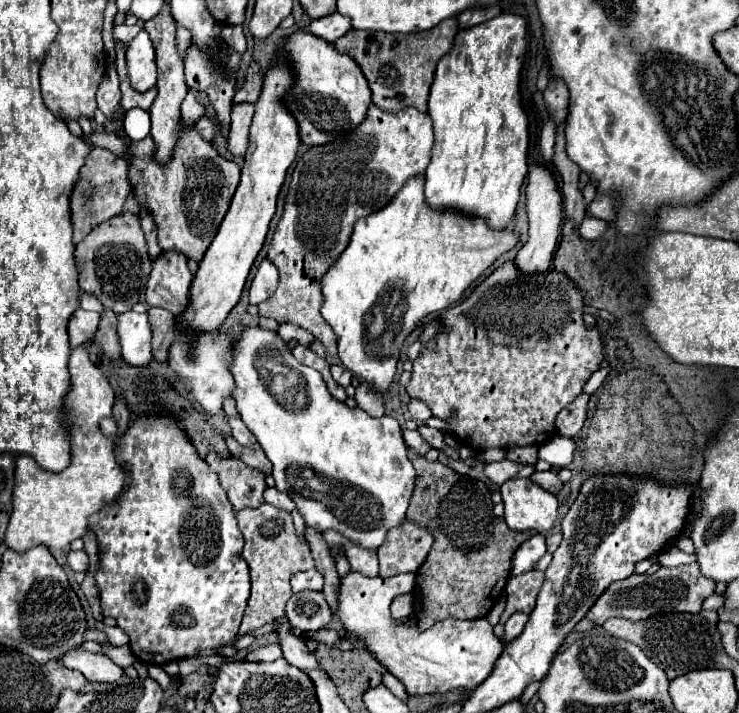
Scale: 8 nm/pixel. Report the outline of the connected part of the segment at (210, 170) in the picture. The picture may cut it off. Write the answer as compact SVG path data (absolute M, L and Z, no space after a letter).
M184 123L172 159L166 165L160 165L154 159L156 147L152 137L138 143L130 139L124 141L128 149L128 177L132 179L132 193L138 207L152 213L158 227L158 245L164 251L176 249L188 259L202 261L230 207L230 199L240 181L240 167L234 161L220 157L212 143L202 139L196 127L186 127Z

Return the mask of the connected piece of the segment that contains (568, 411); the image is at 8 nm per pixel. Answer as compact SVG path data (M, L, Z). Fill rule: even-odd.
M580 393L568 407L564 407L564 411L560 411L556 419L556 429L560 435L566 435L566 437L578 435L578 431L582 429L588 417L588 401L590 401L590 395Z

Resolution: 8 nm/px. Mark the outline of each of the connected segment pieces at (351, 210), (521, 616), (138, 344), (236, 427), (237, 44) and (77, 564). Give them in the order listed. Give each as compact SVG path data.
M370 105L368 115L360 123L360 127L350 131L344 139L310 147L298 159L292 171L284 213L278 221L278 227L274 231L268 249L268 259L276 265L280 273L280 283L274 295L258 305L260 317L272 317L278 323L294 323L310 331L326 347L328 357L336 357L336 335L332 335L332 327L328 327L328 323L324 323L324 317L320 315L320 303L324 301L320 291L320 279L326 275L332 263L336 263L340 253L346 249L354 223L360 217L376 213L382 207L386 207L410 177L426 171L432 139L434 139L432 119L428 113L416 111L414 107L402 109L398 113L388 113L378 109L376 105Z
M522 611L514 613L514 615L506 621L506 641L512 641L514 637L518 637L518 635L522 633L526 621L528 621L528 615L526 615L526 613L522 613Z
M124 311L118 315L118 341L122 347L122 357L134 365L144 367L150 363L150 323L148 313L136 313L136 311Z
M234 415L234 417L228 417L228 423L230 423L230 429L232 429L232 437L240 443L240 445L254 445L256 439L254 435L248 431L248 427L242 423L240 415Z
M224 25L222 27L222 39L226 39L226 45L232 47L238 53L246 51L246 39L240 25Z
M68 551L66 559L68 559L68 565L72 571L86 571L88 569L88 555L84 551Z

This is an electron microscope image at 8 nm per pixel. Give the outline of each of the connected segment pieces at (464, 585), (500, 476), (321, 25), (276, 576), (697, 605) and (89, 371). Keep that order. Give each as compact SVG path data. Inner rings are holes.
M408 449L408 457L416 469L416 487L410 499L408 517L428 527L434 535L434 545L426 563L422 563L416 573L418 579L412 591L418 627L428 629L444 617L486 617L504 593L512 555L518 545L526 541L526 535L512 531L504 519L492 513L494 503L482 481L460 475L440 461L432 463L412 449Z
M502 459L502 461L496 461L496 463L484 465L484 473L486 473L486 477L488 477L494 485L500 487L500 485L502 485L504 481L508 481L508 479L532 475L532 473L534 473L534 467L532 467L532 465L520 465L520 463Z
M340 13L326 15L326 17L310 21L310 33L318 35L320 39L324 39L328 43L334 43L340 35L348 33L350 29L352 29L350 19L346 15L340 15Z
M262 503L256 509L246 507L238 511L236 517L238 517L238 527L246 539L242 555L250 567L250 579L252 579L252 595L248 599L248 607L240 625L240 635L244 635L284 615L284 607L292 597L292 589L290 589L292 575L314 567L314 559L308 543L296 535L296 527L288 511Z
M698 563L694 565L680 565L680 567L660 567L652 577L648 575L632 575L620 583L612 583L608 591L594 603L592 611L586 615L596 625L602 625L610 617L626 617L632 621L646 619L656 613L666 611L684 611L684 613L700 613L702 603L710 597L716 589L716 583L700 573ZM652 581L652 589L650 589Z
M76 347L70 353L68 361L68 371L70 371L70 391L64 399L64 411L68 413L68 429L72 431L72 443L70 443L70 465L62 469L60 473L50 473L38 467L38 463L24 453L16 455L16 475L14 475L14 491L12 491L12 513L10 513L10 523L8 531L4 537L4 543L8 549L16 553L24 553L36 545L46 545L48 549L68 549L68 545L82 537L84 531L88 529L88 517L102 509L104 505L112 503L118 493L124 487L124 471L114 459L114 441L110 437L104 437L100 433L100 419L112 415L112 405L114 405L114 391L106 379L106 375L90 361L88 351L84 347Z

